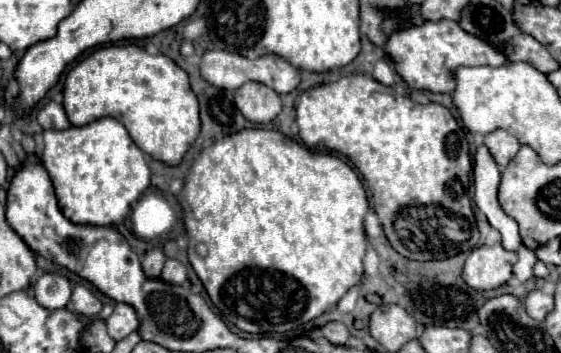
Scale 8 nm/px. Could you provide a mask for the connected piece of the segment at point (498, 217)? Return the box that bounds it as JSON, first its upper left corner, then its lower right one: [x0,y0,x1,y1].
[474,146,522,250]

